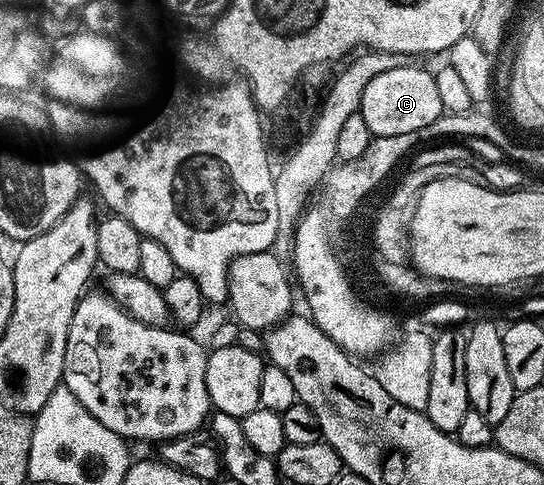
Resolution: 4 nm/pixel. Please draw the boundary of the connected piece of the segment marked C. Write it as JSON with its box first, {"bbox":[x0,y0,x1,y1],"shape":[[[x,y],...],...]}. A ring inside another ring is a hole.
{"bbox":[358,64,444,137],"shape":[[[392,64],[365,86],[358,113],[375,137],[409,135],[409,131],[421,131],[421,127],[429,127],[433,119],[444,114],[443,104],[437,95],[434,72],[430,68],[418,69],[415,65]]]}

